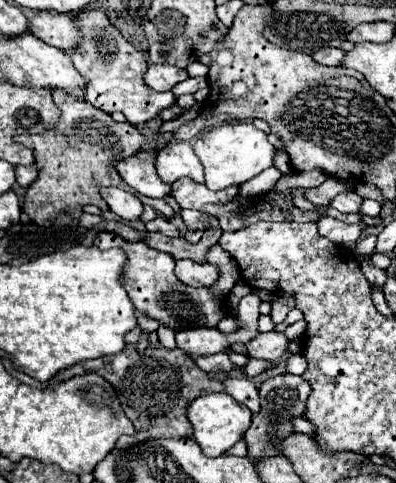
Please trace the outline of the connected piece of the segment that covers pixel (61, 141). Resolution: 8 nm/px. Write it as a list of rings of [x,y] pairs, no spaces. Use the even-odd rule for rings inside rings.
[[[52,90],[52,100],[60,110],[60,120],[52,130],[30,136],[14,136],[18,144],[24,144],[34,152],[38,166],[38,180],[26,190],[22,210],[34,224],[51,227],[60,214],[74,218],[74,208],[86,205],[98,206],[102,211],[108,210],[106,203],[101,203],[100,188],[116,186],[130,190],[128,184],[120,178],[114,168],[114,160],[128,158],[136,154],[144,142],[144,136],[128,122],[118,124],[110,114],[92,108],[92,104],[60,90]]]

